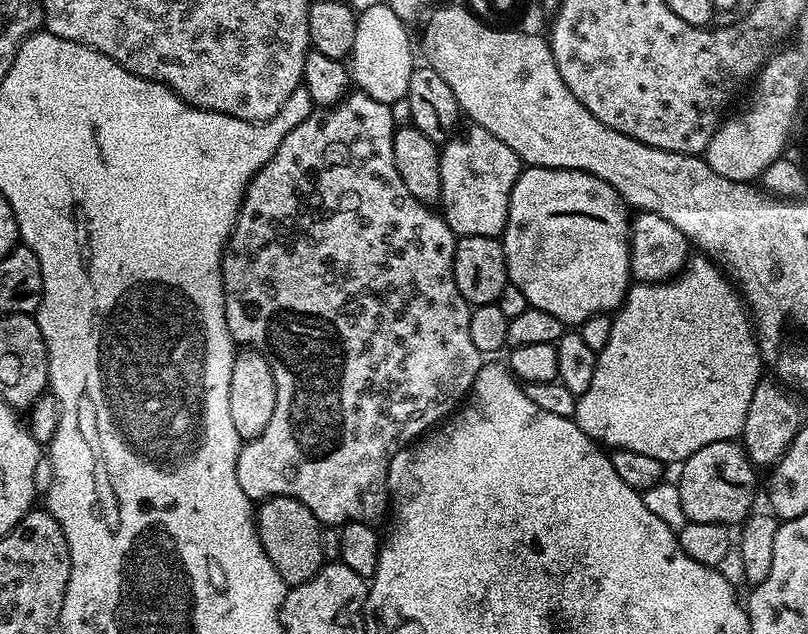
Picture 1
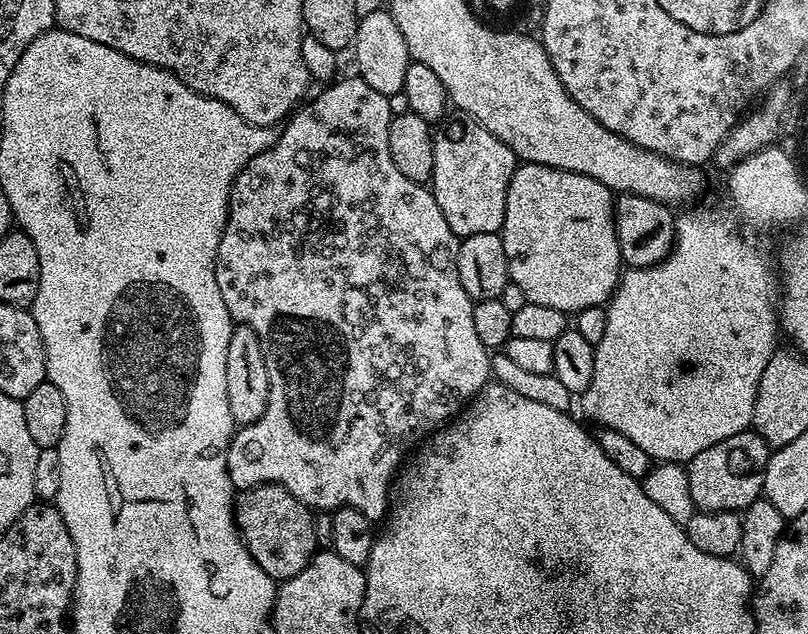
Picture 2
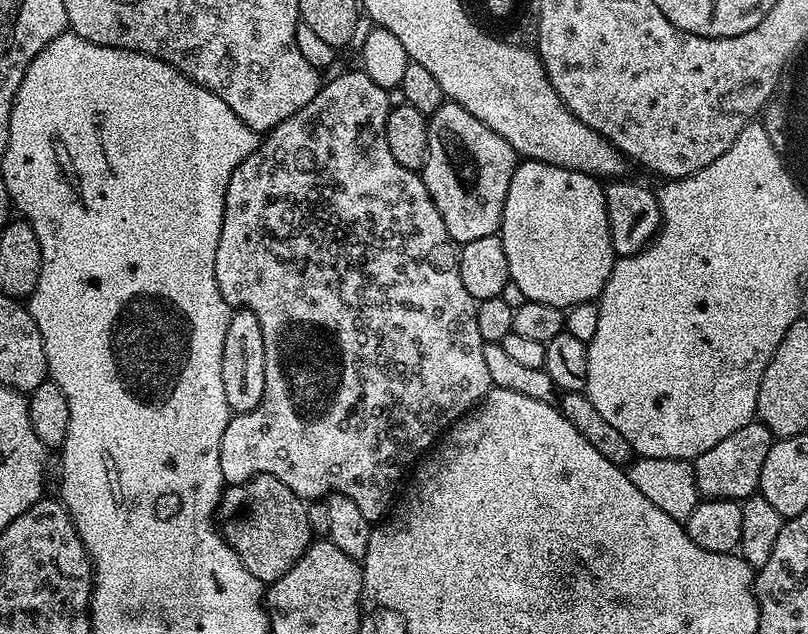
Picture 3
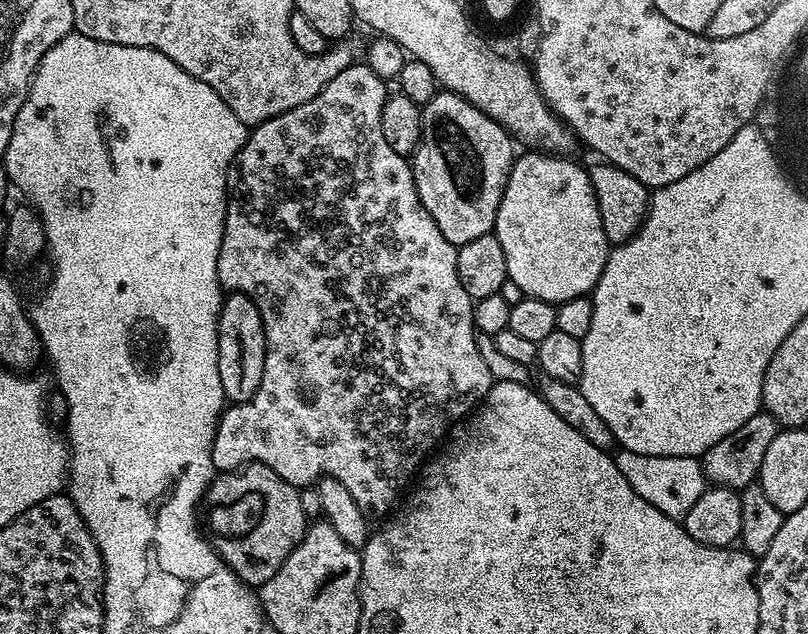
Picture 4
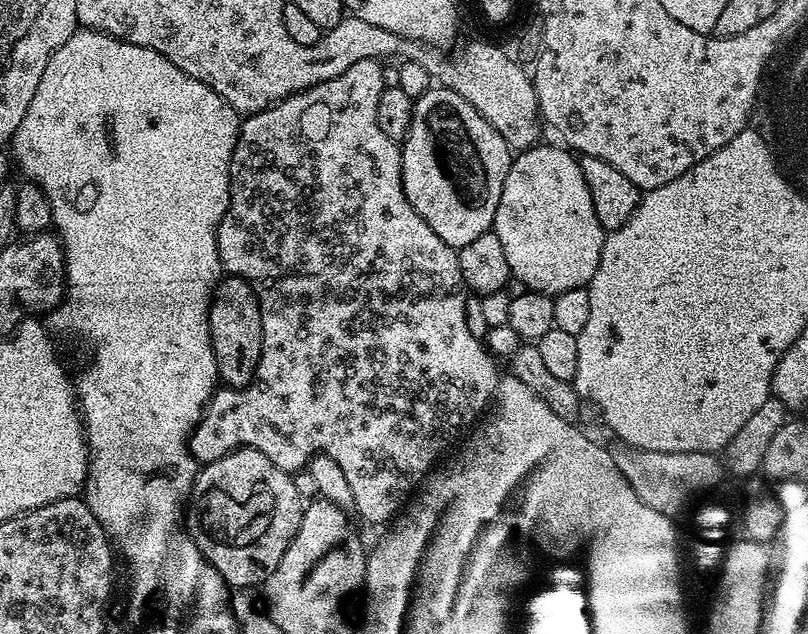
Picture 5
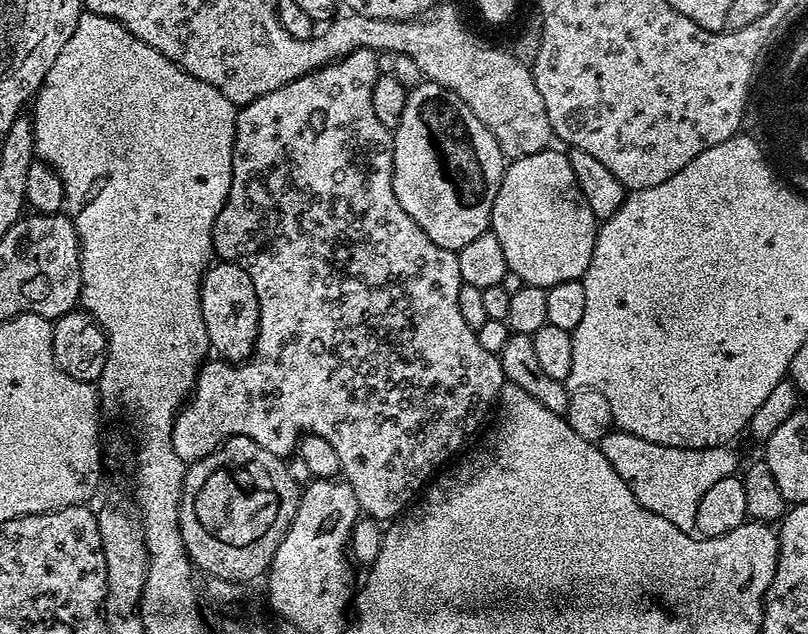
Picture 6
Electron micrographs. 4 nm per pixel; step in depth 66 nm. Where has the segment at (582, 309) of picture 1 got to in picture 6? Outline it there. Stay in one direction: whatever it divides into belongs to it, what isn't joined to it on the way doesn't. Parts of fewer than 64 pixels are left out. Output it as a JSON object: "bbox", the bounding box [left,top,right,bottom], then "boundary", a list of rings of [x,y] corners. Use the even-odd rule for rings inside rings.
{"bbox":[490,147,598,290],"boundary":[[[555,147],[538,154],[526,154],[526,158],[511,161],[505,167],[502,186],[498,186],[498,198],[494,198],[494,210],[490,230],[502,242],[502,254],[506,254],[509,272],[518,274],[525,284],[533,284],[549,290],[558,283],[579,281],[590,266],[596,249],[598,222],[578,190],[574,170],[568,161],[568,152],[556,152]]]}

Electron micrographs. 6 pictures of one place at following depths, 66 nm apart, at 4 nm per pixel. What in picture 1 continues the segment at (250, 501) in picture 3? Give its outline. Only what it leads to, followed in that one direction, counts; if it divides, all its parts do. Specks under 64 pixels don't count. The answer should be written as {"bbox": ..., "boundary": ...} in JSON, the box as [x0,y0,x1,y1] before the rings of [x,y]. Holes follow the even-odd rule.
{"bbox":[254,496,325,585],"boundary":[[[270,496],[259,505],[254,523],[270,562],[274,562],[274,570],[278,570],[285,585],[306,582],[314,578],[314,574],[318,574],[318,570],[324,567],[325,529],[320,519],[309,508],[302,506],[302,502],[289,496]]]}

